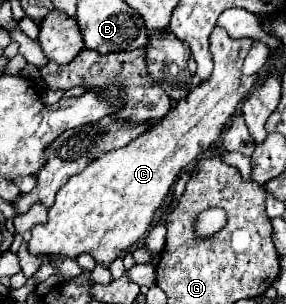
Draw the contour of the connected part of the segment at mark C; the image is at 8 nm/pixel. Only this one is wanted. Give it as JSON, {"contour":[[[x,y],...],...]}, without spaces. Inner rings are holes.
{"contour":[[[216,26],[210,36],[210,54],[214,60],[214,70],[210,74],[210,80],[204,80],[202,84],[190,88],[186,98],[178,100],[176,106],[170,108],[170,112],[162,120],[150,124],[150,128],[142,132],[138,138],[134,138],[128,146],[106,152],[104,156],[90,162],[84,172],[72,176],[58,190],[56,202],[48,210],[46,226],[32,228],[28,252],[34,256],[64,254],[70,258],[76,258],[78,254],[86,252],[86,254],[92,254],[96,262],[102,262],[108,266],[116,256],[120,256],[122,250],[128,250],[132,244],[136,244],[148,232],[154,212],[162,206],[162,202],[170,194],[170,188],[180,176],[180,172],[188,168],[200,154],[204,154],[220,138],[222,130],[234,116],[236,108],[248,98],[248,92],[262,82],[264,74],[268,74],[268,72],[258,72],[252,76],[242,74],[242,64],[252,46],[254,46],[254,38],[242,38],[238,42],[232,42],[232,38],[222,28]]]}

